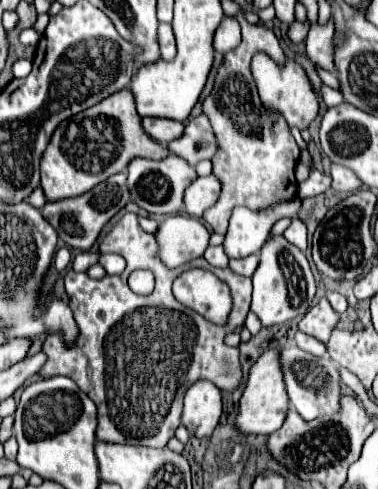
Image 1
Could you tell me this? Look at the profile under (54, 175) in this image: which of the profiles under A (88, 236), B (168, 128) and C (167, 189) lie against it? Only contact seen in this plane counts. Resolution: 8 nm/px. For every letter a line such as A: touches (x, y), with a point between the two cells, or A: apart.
A: touches (88, 189)
B: touches (149, 134)
C: touches (144, 157)

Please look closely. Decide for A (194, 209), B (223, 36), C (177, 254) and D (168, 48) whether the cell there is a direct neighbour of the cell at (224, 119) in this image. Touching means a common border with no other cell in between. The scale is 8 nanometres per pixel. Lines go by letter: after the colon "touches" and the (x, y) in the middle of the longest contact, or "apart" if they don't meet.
A: touches (217, 198)
B: touches (240, 35)
C: touches (206, 225)
D: apart

